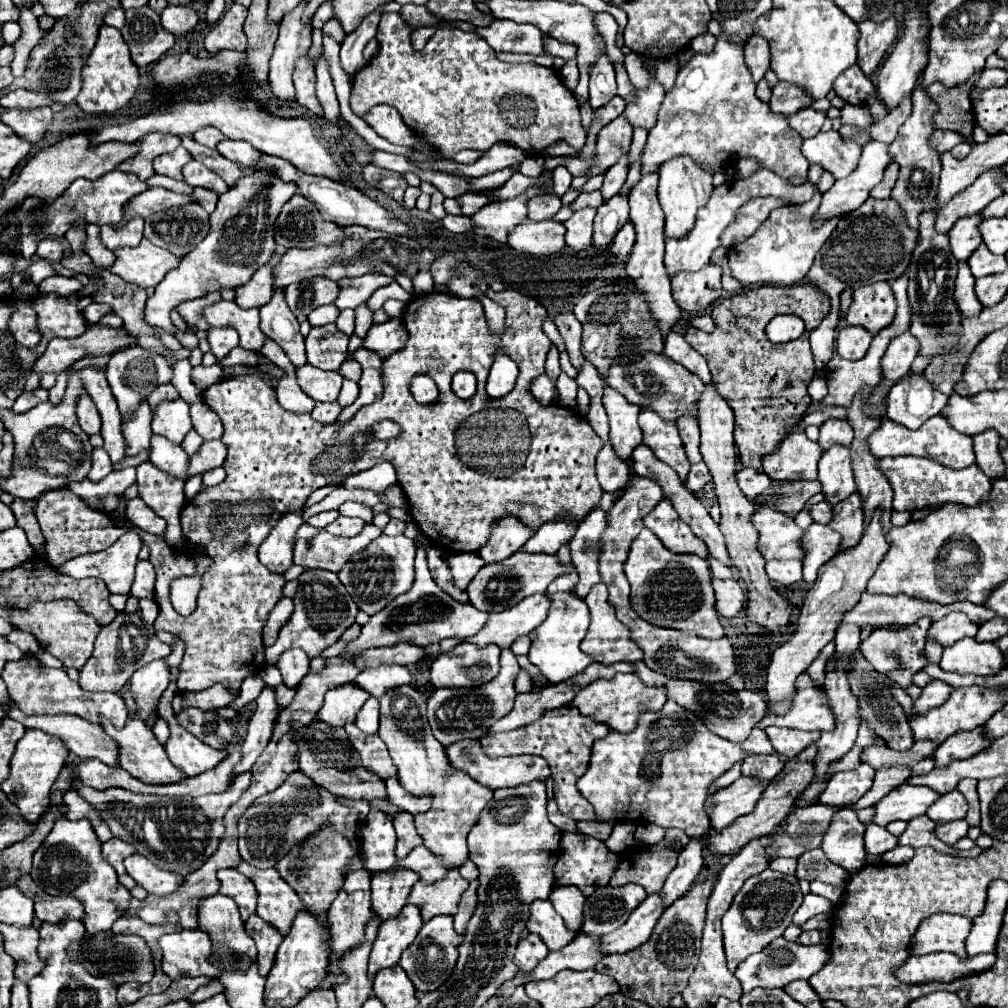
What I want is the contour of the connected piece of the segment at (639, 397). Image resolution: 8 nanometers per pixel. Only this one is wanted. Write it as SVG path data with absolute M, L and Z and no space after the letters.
M646 353L642 361L632 363L632 365L612 365L606 377L606 383L614 387L618 393L622 393L630 403L638 407L650 407L652 411L658 411L662 419L676 421L682 415L698 417L698 399L700 391L698 387L692 385L704 385L696 375L690 375L680 363L674 363L666 355L656 355L656 353Z

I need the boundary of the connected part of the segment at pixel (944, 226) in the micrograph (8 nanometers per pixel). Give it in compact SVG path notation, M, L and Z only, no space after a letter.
M1000 167L984 171L970 187L966 187L954 199L950 199L950 203L946 203L946 207L942 207L942 211L938 211L936 215L936 223L934 223L936 231L948 233L956 219L976 215L990 201L1000 197L1004 191L998 185L998 173L1002 173Z

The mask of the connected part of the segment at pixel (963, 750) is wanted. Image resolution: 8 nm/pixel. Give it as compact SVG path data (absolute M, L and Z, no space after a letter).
M982 727L972 729L972 731L960 731L954 737L946 739L938 747L938 751L936 751L936 767L946 767L954 759L968 759L968 757L984 751L990 743L992 741L986 739L986 735L982 735Z

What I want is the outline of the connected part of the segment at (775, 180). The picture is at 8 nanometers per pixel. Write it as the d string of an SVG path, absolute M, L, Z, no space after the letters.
M760 169L752 177L746 177L746 179L730 179L724 185L716 187L712 191L712 197L710 197L708 205L704 205L698 211L694 229L684 239L666 239L666 253L664 253L666 273L672 277L678 271L698 271L698 269L702 269L710 261L710 255L714 253L714 249L720 245L720 235L732 223L736 211L746 201L750 201L754 197L778 197L778 199L790 201L794 205L796 203L806 203L806 201L810 201L810 183L804 183L804 185L794 187L786 179L782 179L780 175L776 175L774 171Z

